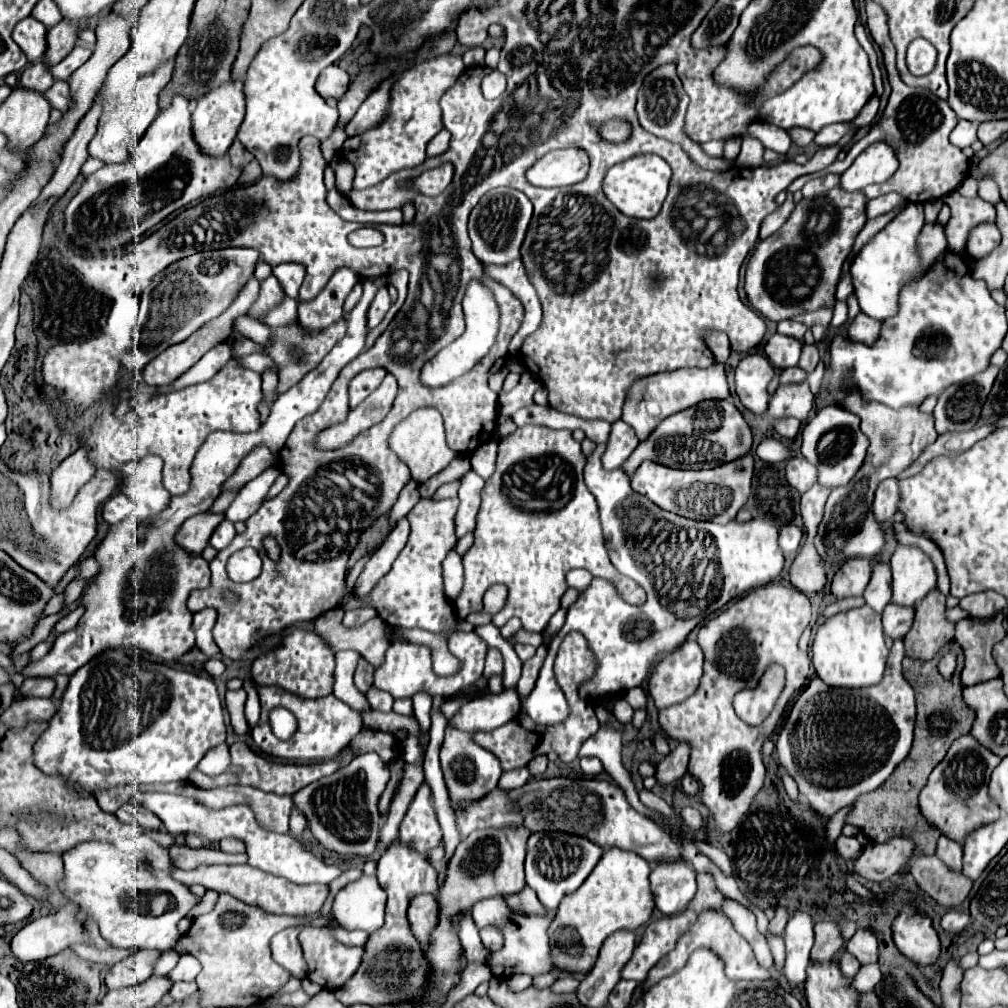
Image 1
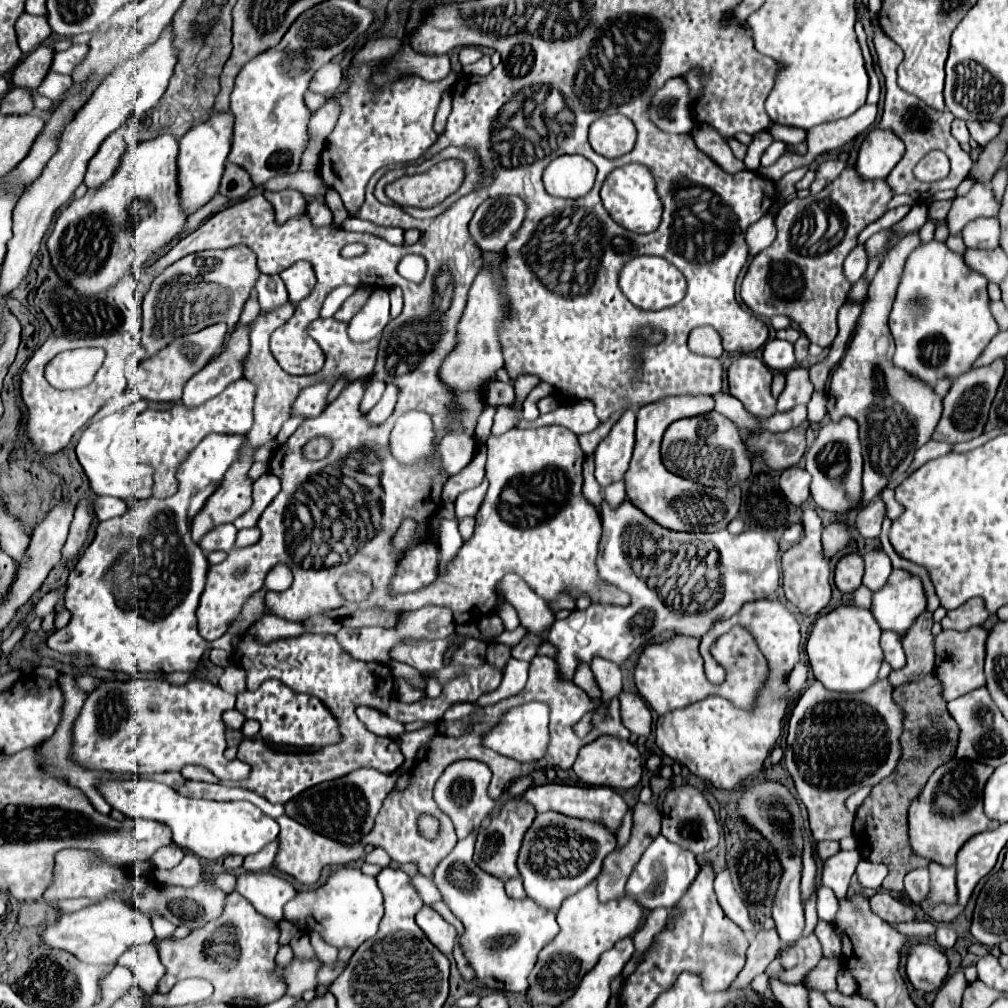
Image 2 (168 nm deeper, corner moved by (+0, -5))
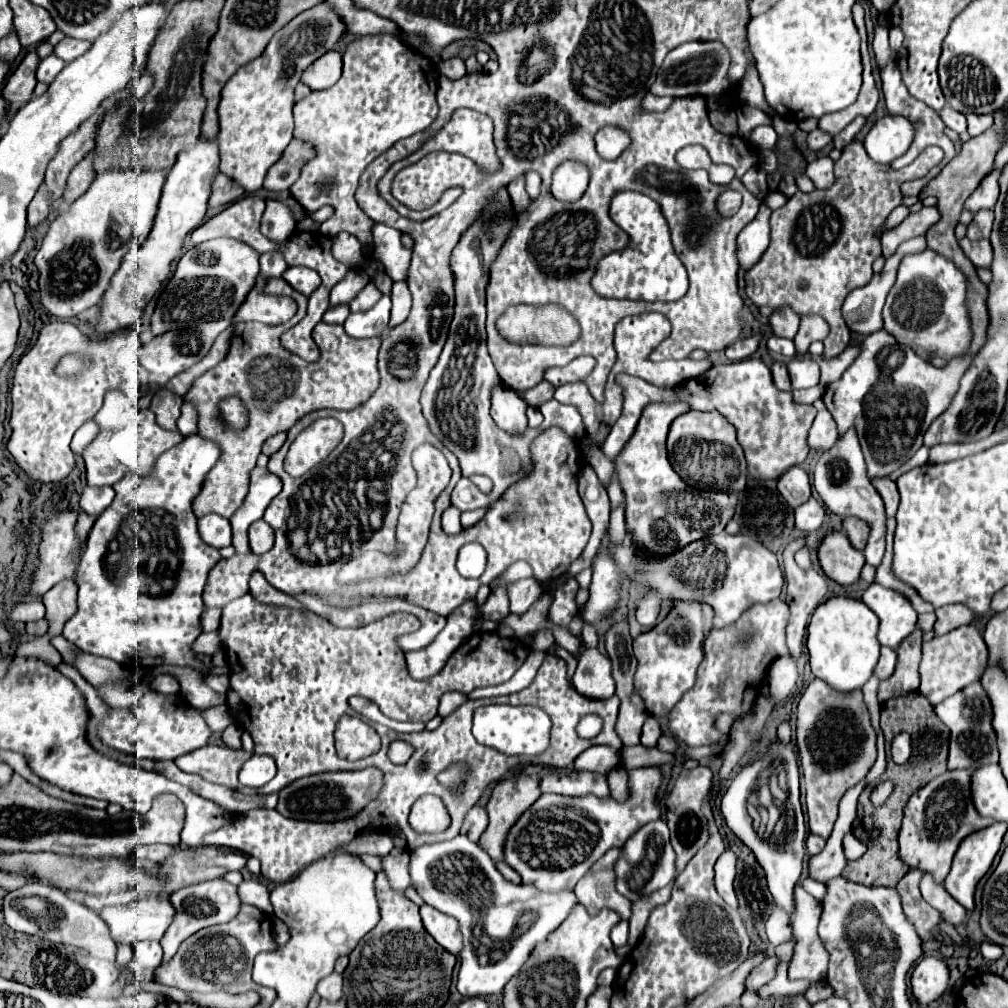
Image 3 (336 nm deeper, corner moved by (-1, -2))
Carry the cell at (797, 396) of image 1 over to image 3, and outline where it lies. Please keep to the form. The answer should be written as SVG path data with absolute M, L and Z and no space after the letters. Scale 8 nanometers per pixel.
M808 358L788 362L788 372L790 372L790 380L792 380L792 390L812 388L820 380L818 364L812 362L812 360L808 360Z

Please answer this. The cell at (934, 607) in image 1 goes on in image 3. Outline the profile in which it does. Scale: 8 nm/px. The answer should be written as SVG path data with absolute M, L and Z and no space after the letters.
M916 626L916 630L900 642L896 672L888 680L880 682L880 690L878 690L880 702L918 690L918 684L920 684L918 666L922 660L922 634L924 632Z

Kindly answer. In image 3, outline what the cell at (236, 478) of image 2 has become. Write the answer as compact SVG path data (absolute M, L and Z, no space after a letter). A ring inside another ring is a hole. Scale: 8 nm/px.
M282 278L270 280L262 288L264 294L276 294L276 296L290 296L298 304L298 312L292 320L280 324L280 326L266 326L262 322L240 322L234 328L232 344L228 356L204 372L196 382L192 384L190 392L186 396L192 396L196 400L196 408L200 408L200 420L198 420L198 432L204 438L216 440L222 448L222 456L216 462L216 468L208 474L208 480L204 482L204 488L200 496L194 500L194 514L198 518L206 514L218 514L224 518L230 518L244 502L244 496L248 496L250 486L250 472L256 466L256 458L262 450L262 444L282 432L290 430L304 414L320 408L340 408L350 410L360 406L380 382L378 378L378 348L380 338L368 338L368 340L352 340L342 326L318 322L314 326L312 338L320 346L320 360L316 364L308 364L300 360L298 356L292 356L290 352L284 352L280 346L280 334L295 326L306 313L306 298L296 292L292 286L288 286ZM314 372L326 372L324 382L314 382ZM226 396L240 396L248 410L250 410L250 422L244 430L230 430L218 420L218 400Z

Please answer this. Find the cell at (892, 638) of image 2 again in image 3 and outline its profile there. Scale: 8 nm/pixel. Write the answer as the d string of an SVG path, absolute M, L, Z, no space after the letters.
M882 646L882 654L880 654L880 660L878 660L878 666L876 666L876 676L880 680L884 678L890 678L894 668L896 668L896 662L898 662L898 656L896 656L896 650L894 648L888 648L888 646Z

